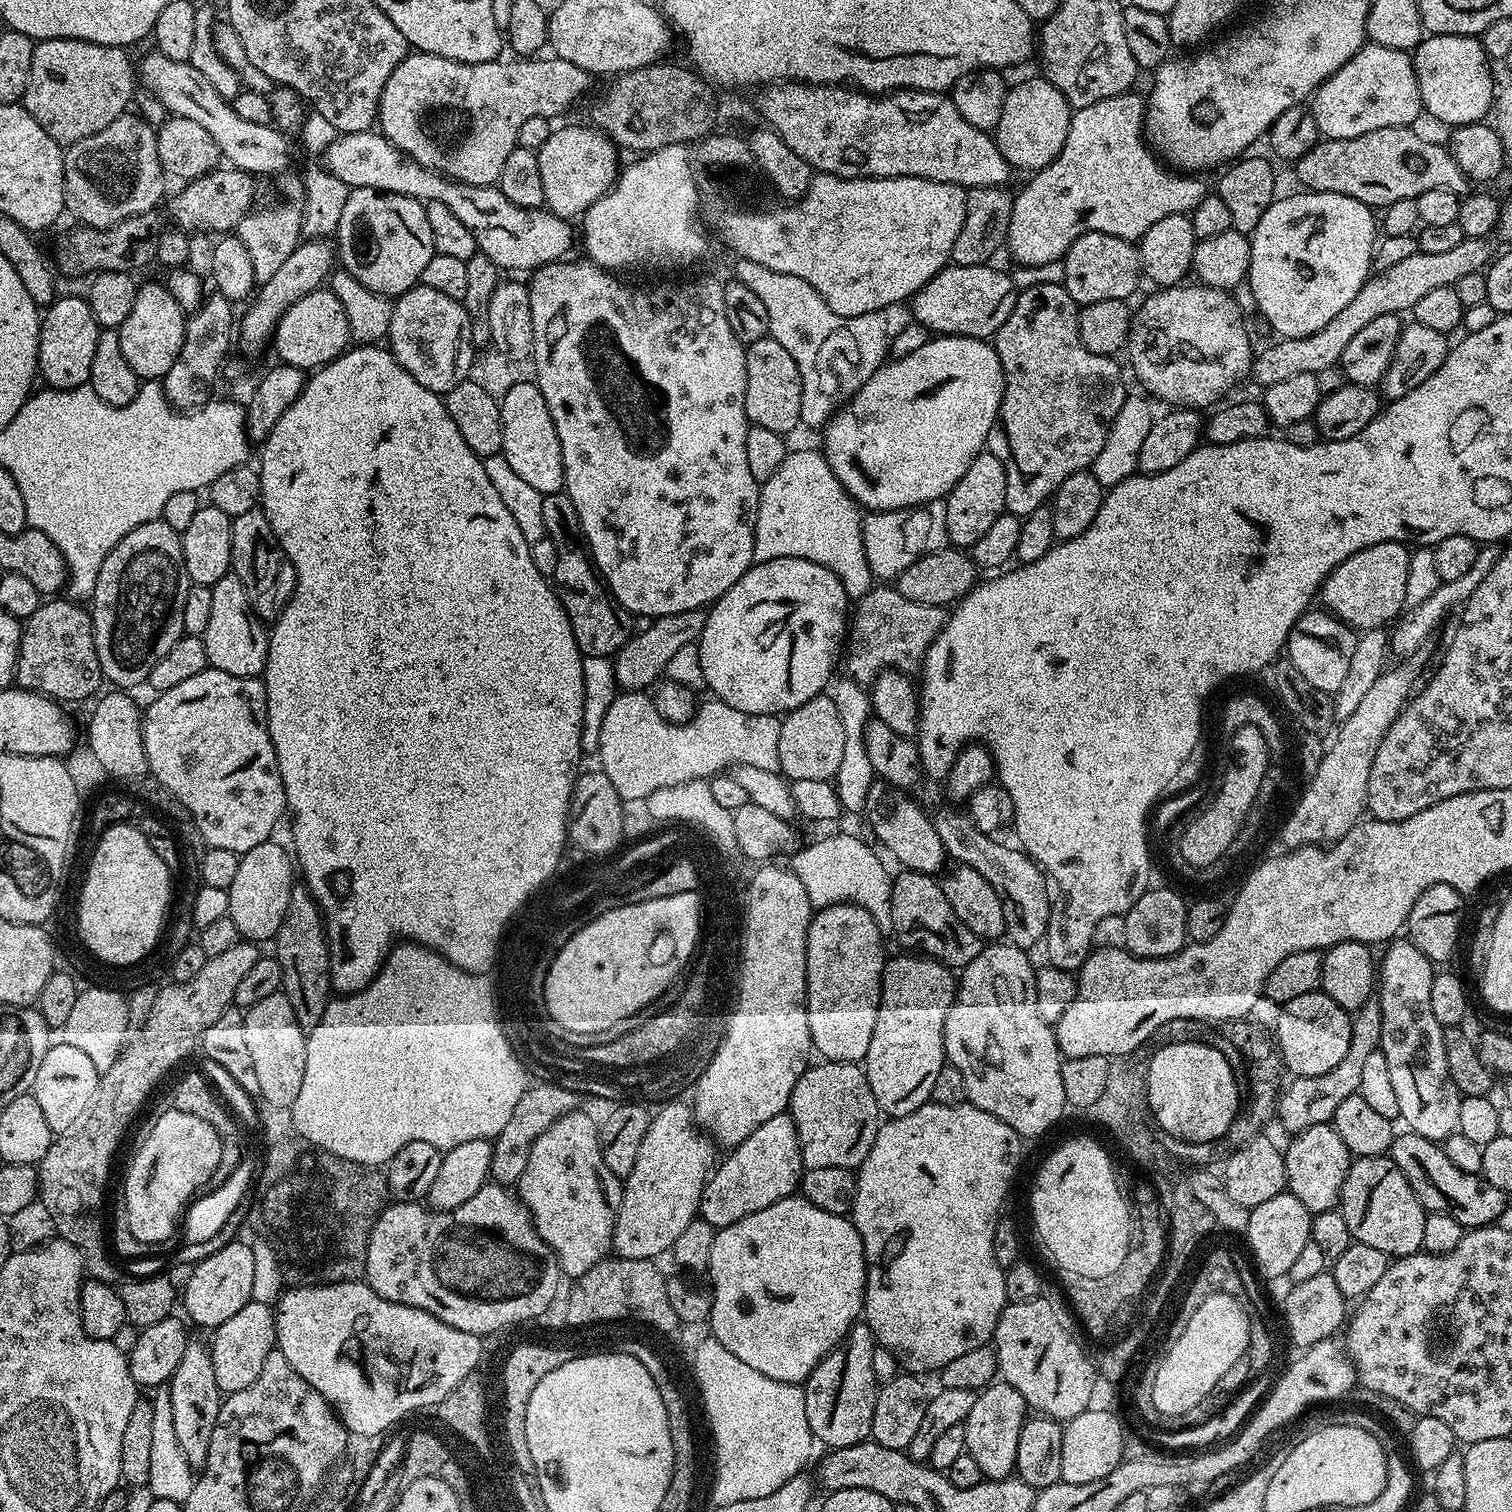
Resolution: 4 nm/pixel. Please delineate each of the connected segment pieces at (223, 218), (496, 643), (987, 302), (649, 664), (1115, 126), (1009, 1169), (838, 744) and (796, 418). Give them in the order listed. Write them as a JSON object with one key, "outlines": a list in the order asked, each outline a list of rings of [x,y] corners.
{"outlines":[[[[217,166],[196,180],[187,181],[184,188],[172,200],[172,220],[177,229],[185,234],[192,232],[216,232],[215,234],[231,233],[242,222],[242,218],[252,211],[256,200],[257,177],[250,172],[243,172],[231,166]]],[[[352,346],[329,364],[315,369],[305,379],[304,388],[297,400],[288,407],[286,414],[282,414],[282,418],[278,418],[278,422],[274,422],[261,448],[264,449],[260,452],[260,466],[258,465],[259,503],[294,573],[294,587],[291,589],[288,603],[270,628],[268,657],[262,673],[268,699],[268,729],[278,758],[278,770],[282,774],[282,786],[288,803],[286,812],[290,820],[292,816],[290,848],[299,871],[300,868],[304,871],[303,883],[308,893],[316,899],[320,914],[324,917],[324,933],[328,939],[328,973],[332,979],[332,987],[340,994],[351,994],[366,987],[378,975],[388,953],[392,951],[394,941],[397,939],[396,932],[401,932],[404,935],[401,937],[407,938],[413,944],[423,944],[425,948],[432,949],[439,956],[445,956],[454,966],[459,968],[476,966],[480,969],[486,962],[487,956],[492,956],[492,940],[498,938],[500,924],[506,922],[511,907],[515,905],[518,898],[523,897],[524,892],[531,890],[532,884],[540,884],[541,878],[551,881],[555,877],[556,867],[561,867],[564,859],[564,847],[568,840],[568,805],[572,802],[572,788],[576,785],[578,769],[581,767],[579,764],[582,760],[580,735],[583,720],[582,653],[576,644],[570,618],[560,605],[555,587],[550,583],[549,577],[538,574],[537,568],[534,567],[531,544],[522,536],[518,523],[494,490],[493,483],[486,478],[483,459],[476,456],[474,450],[470,450],[470,446],[466,446],[466,441],[462,439],[458,426],[454,426],[454,418],[450,418],[443,399],[437,393],[426,390],[422,382],[410,378],[410,374],[406,374],[406,370],[398,366],[398,362],[387,347]]],[[[987,263],[978,266],[952,264],[943,268],[912,297],[911,319],[927,328],[929,333],[941,336],[969,336],[975,340],[995,337],[1002,322],[1010,318],[1010,310],[1014,310],[1018,289],[1007,271],[992,267]]],[[[695,608],[679,614],[655,617],[648,628],[637,631],[616,651],[612,660],[614,678],[621,689],[630,692],[642,692],[657,683],[656,678],[667,671],[668,664],[683,646],[695,643],[705,628],[707,609]]],[[[1129,90],[1102,98],[1085,108],[1075,109],[1072,113],[1070,130],[1066,134],[1066,146],[1039,172],[1019,193],[1015,193],[1010,214],[1010,226],[1006,241],[1006,252],[1016,259],[1020,266],[1042,266],[1046,262],[1060,260],[1070,250],[1070,246],[1082,234],[1101,232],[1114,234],[1123,240],[1138,242],[1161,218],[1170,214],[1190,214],[1202,198],[1209,195],[1210,188],[1200,181],[1196,174],[1181,174],[1158,159],[1146,143],[1144,131],[1144,110],[1146,100],[1143,95],[1135,96]]],[[[929,1102],[905,1116],[885,1119],[874,1138],[874,1146],[870,1146],[870,1154],[866,1154],[866,1158],[861,1162],[856,1172],[856,1193],[850,1219],[862,1238],[864,1260],[868,1263],[862,1320],[870,1326],[877,1345],[890,1350],[897,1365],[905,1373],[939,1373],[940,1369],[946,1366],[946,1362],[954,1362],[954,1358],[970,1350],[985,1347],[995,1337],[998,1318],[1008,1300],[1004,1285],[1005,1269],[1001,1268],[994,1258],[996,1226],[1001,1219],[1000,1207],[1008,1196],[1008,1187],[1011,1186],[1012,1179],[1016,1176],[1016,1167],[1020,1164],[1020,1144],[1022,1137],[1013,1128],[1006,1126],[1006,1122],[994,1118],[994,1114],[986,1114],[986,1110],[978,1110],[967,1102],[958,1106],[942,1106]]],[[[821,694],[802,702],[802,706],[787,713],[780,721],[778,734],[778,762],[780,772],[789,781],[802,778],[831,781],[841,765],[845,753],[846,733],[842,728],[841,715],[831,695]]],[[[766,335],[758,342],[747,345],[746,358],[746,414],[752,424],[766,426],[781,434],[789,434],[801,427],[800,403],[804,387],[798,366],[790,353],[782,347],[782,342]]]]}

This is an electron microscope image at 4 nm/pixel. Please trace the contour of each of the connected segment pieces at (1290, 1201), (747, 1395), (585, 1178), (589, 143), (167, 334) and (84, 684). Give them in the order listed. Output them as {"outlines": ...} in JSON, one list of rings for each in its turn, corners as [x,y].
{"outlines":[[[[1287,1190],[1274,1194],[1274,1198],[1262,1202],[1262,1206],[1251,1209],[1250,1222],[1246,1233],[1246,1239],[1248,1239],[1246,1248],[1254,1261],[1256,1272],[1265,1281],[1267,1279],[1276,1280],[1279,1276],[1281,1278],[1287,1277],[1290,1265],[1298,1259],[1302,1246],[1306,1246],[1306,1242],[1312,1238],[1312,1218],[1313,1213],[1308,1212],[1306,1206],[1302,1206],[1302,1202],[1298,1202],[1298,1198],[1294,1198],[1294,1194]]],[[[707,1338],[691,1353],[690,1358],[692,1358],[692,1372],[696,1375],[696,1384],[700,1387],[700,1396],[704,1399],[704,1412],[708,1415],[709,1422],[712,1423],[712,1436],[716,1439],[716,1481],[712,1484],[713,1505],[746,1502],[746,1498],[766,1498],[766,1494],[774,1494],[774,1490],[778,1490],[778,1486],[790,1482],[790,1478],[805,1471],[804,1463],[812,1456],[814,1437],[810,1430],[810,1422],[806,1422],[806,1398],[801,1385],[774,1382],[774,1378],[766,1378],[766,1374],[758,1374],[758,1370],[746,1366],[746,1362],[742,1362],[742,1358],[730,1354],[730,1350],[726,1350],[726,1346],[722,1346],[722,1342],[718,1342],[715,1338]]],[[[583,1110],[567,1112],[538,1137],[528,1155],[526,1170],[522,1170],[518,1181],[518,1195],[532,1214],[532,1225],[552,1247],[553,1254],[560,1260],[561,1273],[569,1278],[586,1274],[586,1270],[612,1252],[612,1235],[623,1193],[621,1177],[610,1174],[606,1162],[602,1162],[597,1121],[592,1121]]],[[[582,126],[557,127],[537,149],[545,207],[558,217],[568,220],[575,212],[587,212],[590,205],[612,188],[619,175],[620,154],[616,145],[604,133],[594,130]]],[[[141,283],[137,287],[134,306],[118,331],[122,342],[122,354],[126,354],[130,370],[134,370],[134,374],[139,376],[141,381],[163,381],[170,366],[174,366],[174,358],[178,358],[178,350],[182,350],[185,319],[186,314],[170,294],[167,283]]],[[[48,598],[41,603],[38,610],[34,610],[34,614],[30,614],[28,620],[23,621],[22,627],[24,633],[20,639],[15,678],[19,687],[31,692],[40,692],[57,702],[84,700],[87,696],[95,697],[101,691],[100,684],[102,685],[104,675],[100,669],[98,650],[94,642],[96,630],[92,626],[92,613],[87,607],[67,598]]]]}

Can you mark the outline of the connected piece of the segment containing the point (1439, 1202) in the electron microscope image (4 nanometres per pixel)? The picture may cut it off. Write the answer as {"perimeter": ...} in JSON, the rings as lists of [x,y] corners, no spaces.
{"perimeter":[[[1404,1130],[1401,1136],[1399,1133],[1393,1139],[1390,1155],[1398,1170],[1406,1174],[1406,1182],[1410,1182],[1410,1190],[1414,1190],[1425,1213],[1445,1212],[1464,1229],[1471,1230],[1495,1225],[1499,1221],[1496,1219],[1508,1208],[1509,1193],[1498,1190],[1498,1186],[1490,1186],[1479,1174],[1458,1170],[1443,1147],[1430,1138],[1422,1138],[1422,1134],[1411,1130]]]}

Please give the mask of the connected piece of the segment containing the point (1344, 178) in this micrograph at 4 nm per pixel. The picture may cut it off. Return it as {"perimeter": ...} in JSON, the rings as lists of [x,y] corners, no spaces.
{"perimeter":[[[1386,126],[1382,130],[1370,130],[1370,134],[1362,134],[1358,138],[1321,139],[1320,143],[1314,145],[1300,160],[1295,161],[1296,176],[1304,183],[1301,185],[1307,191],[1346,194],[1346,198],[1354,198],[1358,202],[1367,204],[1373,210],[1389,208],[1394,202],[1415,200],[1416,197],[1426,194],[1426,190],[1445,188],[1461,198],[1473,191],[1472,181],[1460,169],[1458,162],[1454,162],[1452,153],[1447,147],[1443,143],[1435,144],[1434,141],[1419,136],[1416,130],[1412,126],[1406,128]]]}

